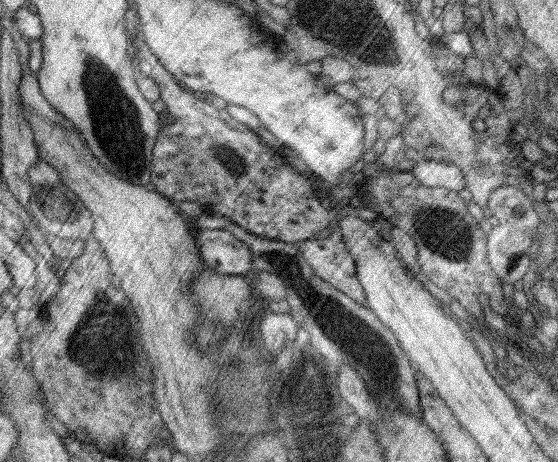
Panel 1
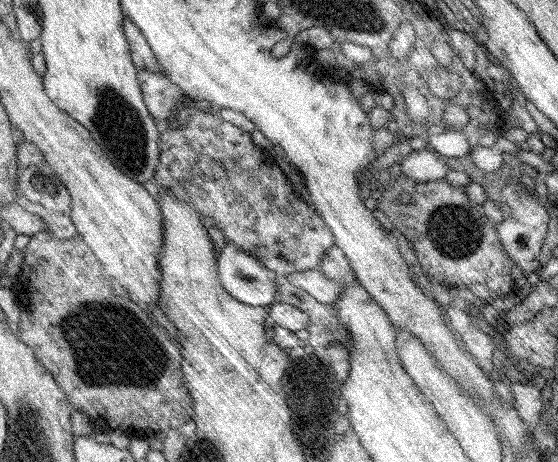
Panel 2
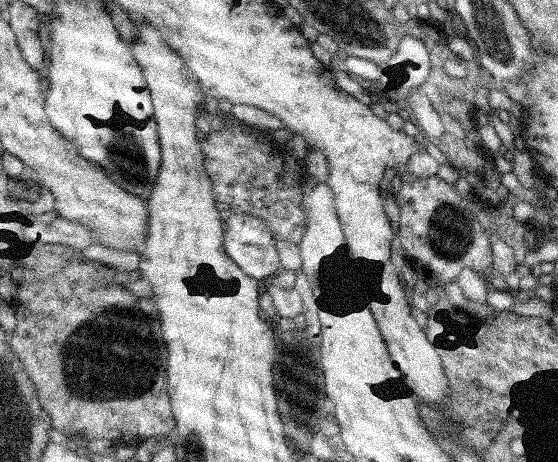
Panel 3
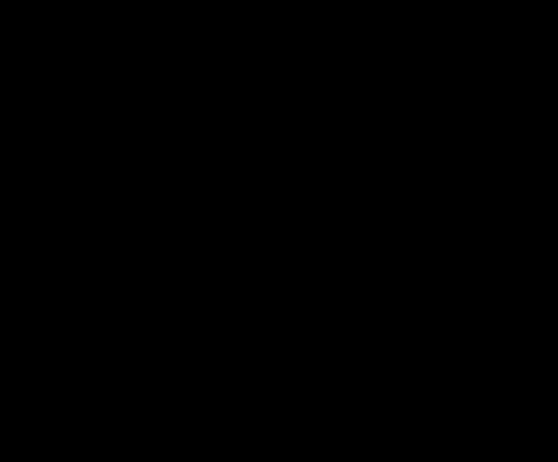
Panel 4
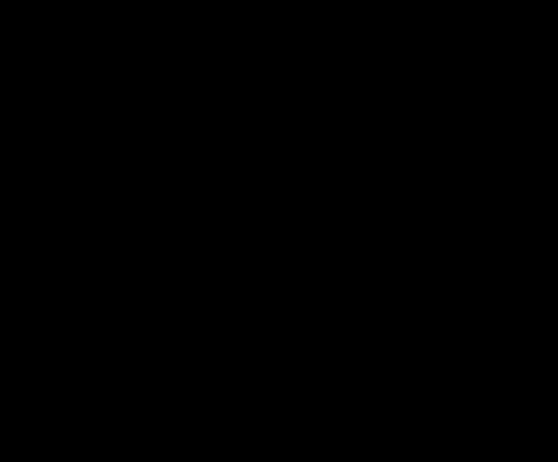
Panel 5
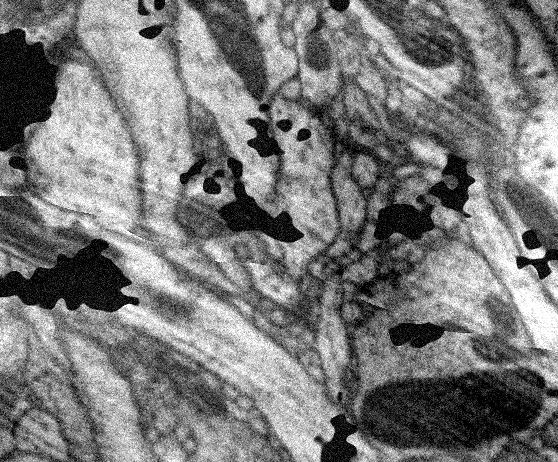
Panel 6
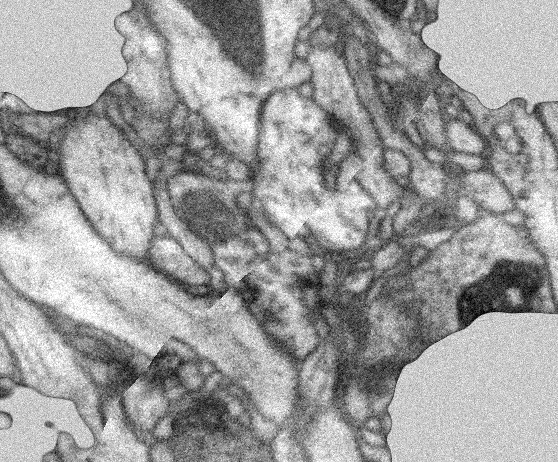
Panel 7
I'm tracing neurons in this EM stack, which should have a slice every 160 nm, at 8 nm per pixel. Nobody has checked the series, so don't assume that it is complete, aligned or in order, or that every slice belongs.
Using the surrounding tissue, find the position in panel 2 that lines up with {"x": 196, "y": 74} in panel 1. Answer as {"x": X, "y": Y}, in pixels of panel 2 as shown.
{"x": 196, "y": 79}

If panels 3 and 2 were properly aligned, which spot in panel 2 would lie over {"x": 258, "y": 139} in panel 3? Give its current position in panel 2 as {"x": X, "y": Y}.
{"x": 241, "y": 142}

